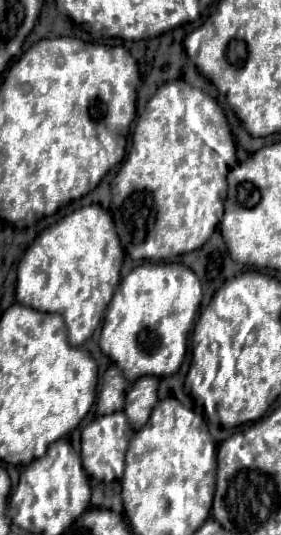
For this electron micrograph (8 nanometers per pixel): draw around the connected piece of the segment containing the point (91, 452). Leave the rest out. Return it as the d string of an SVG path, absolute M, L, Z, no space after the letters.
M122 411L104 415L94 419L82 429L82 467L84 471L98 481L114 481L120 479L124 473L124 455L128 449L128 441L134 435L134 429L130 429L130 423L126 421L126 415Z

